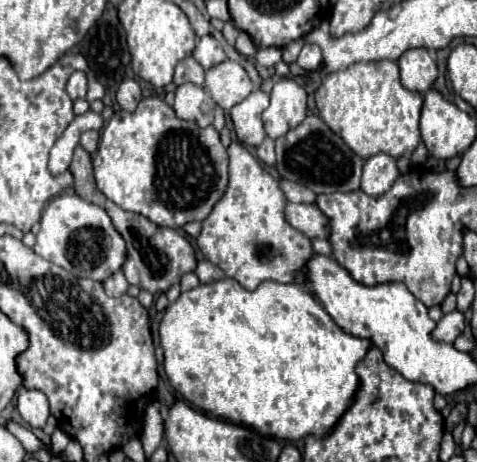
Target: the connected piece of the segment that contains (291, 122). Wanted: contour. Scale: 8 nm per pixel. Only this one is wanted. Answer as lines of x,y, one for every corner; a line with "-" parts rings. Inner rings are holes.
282,78
270,92
270,106
262,114
266,134
276,140
306,118
306,90
290,78

